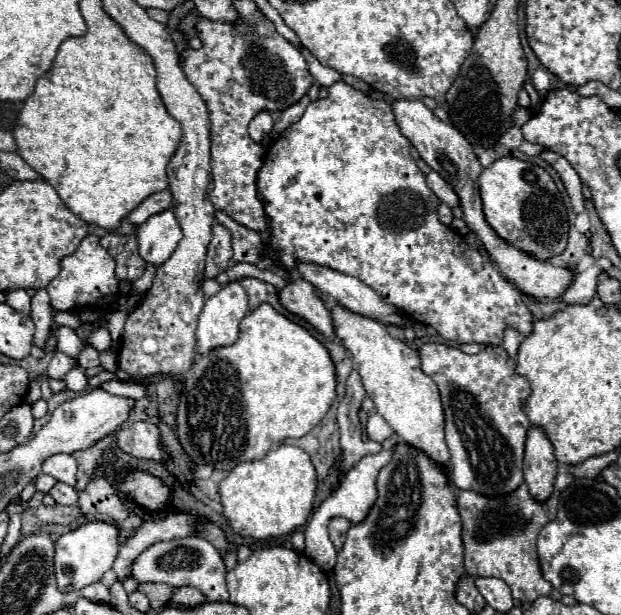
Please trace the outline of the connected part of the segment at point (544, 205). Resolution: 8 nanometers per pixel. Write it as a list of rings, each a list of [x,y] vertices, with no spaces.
[[[502,157],[480,173],[478,185],[484,217],[500,239],[540,261],[550,261],[564,253],[568,243],[568,215],[548,171],[528,161]]]

